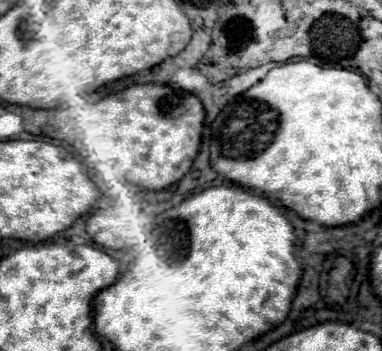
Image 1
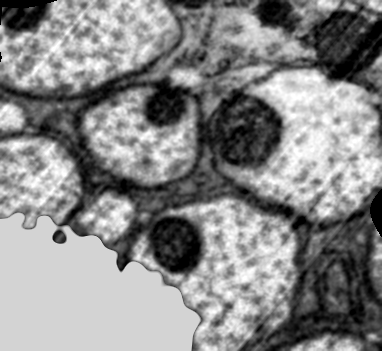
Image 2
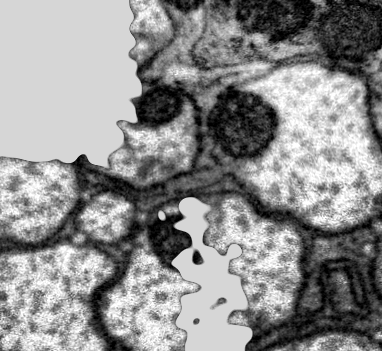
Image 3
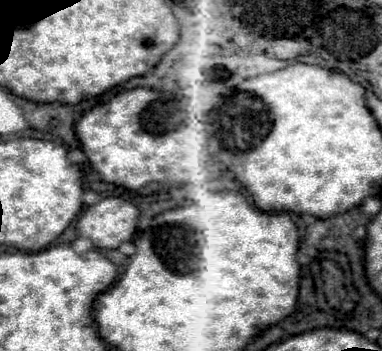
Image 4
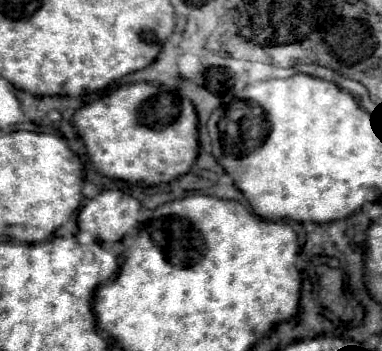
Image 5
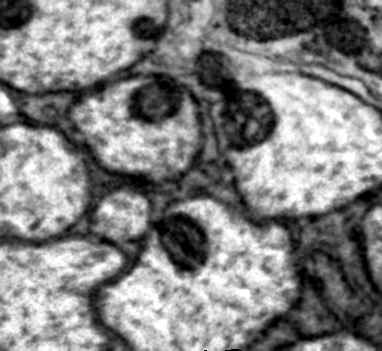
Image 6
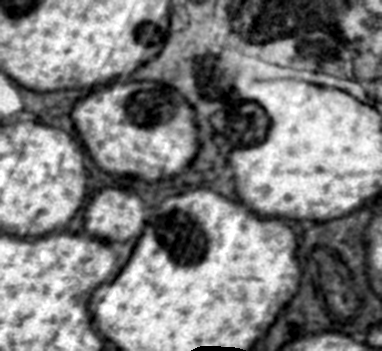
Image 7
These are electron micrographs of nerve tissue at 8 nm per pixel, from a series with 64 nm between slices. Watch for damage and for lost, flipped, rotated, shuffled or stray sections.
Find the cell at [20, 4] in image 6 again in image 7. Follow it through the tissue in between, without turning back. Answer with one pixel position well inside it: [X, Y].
[68, 32]

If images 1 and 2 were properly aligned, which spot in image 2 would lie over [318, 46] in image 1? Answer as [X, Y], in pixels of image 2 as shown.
[327, 51]

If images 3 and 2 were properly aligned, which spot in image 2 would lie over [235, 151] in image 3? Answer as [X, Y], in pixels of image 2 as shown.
[233, 157]

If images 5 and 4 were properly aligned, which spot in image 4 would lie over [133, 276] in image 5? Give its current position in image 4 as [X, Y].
[133, 282]

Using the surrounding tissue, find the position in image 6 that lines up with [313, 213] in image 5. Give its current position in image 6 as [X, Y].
[310, 207]

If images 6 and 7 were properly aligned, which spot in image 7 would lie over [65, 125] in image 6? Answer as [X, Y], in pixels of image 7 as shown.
[69, 126]

